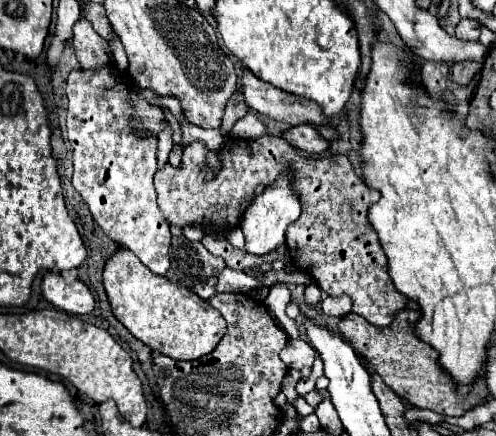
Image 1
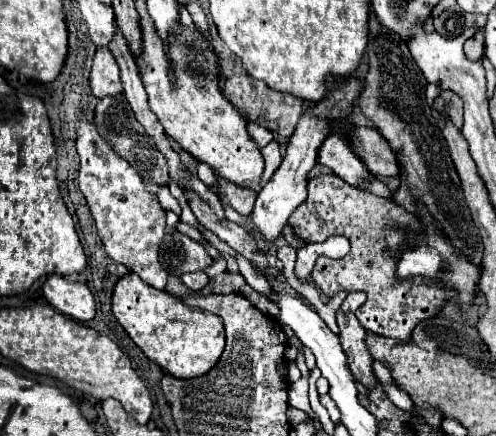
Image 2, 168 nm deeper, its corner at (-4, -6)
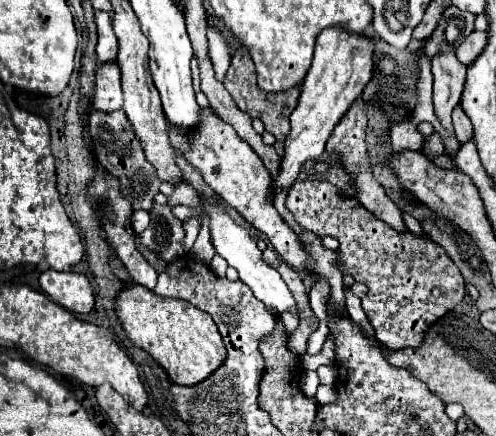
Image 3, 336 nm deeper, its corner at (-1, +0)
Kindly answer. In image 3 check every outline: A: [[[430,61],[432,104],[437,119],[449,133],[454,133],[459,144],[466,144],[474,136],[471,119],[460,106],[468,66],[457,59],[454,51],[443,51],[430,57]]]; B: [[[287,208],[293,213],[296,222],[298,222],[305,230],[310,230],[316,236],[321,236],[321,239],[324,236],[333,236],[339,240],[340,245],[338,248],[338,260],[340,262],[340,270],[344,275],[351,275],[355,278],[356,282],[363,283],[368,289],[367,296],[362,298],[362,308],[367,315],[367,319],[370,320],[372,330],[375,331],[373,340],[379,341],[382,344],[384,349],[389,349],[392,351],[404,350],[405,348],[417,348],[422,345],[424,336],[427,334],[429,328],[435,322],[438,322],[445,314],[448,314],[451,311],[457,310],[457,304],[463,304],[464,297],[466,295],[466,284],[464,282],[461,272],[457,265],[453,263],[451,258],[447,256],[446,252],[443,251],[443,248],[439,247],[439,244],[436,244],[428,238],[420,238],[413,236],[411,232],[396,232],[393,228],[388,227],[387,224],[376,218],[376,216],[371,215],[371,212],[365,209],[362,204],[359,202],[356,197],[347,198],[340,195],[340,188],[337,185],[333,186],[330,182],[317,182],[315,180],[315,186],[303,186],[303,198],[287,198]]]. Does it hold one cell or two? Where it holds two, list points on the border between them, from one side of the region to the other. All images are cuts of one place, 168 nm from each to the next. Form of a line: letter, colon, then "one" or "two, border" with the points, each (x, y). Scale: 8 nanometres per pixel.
A: two, border (459, 105), (451, 111), (451, 123), (454, 132)
B: one

